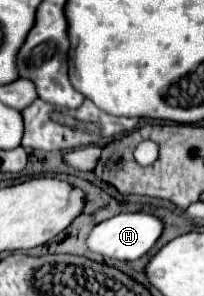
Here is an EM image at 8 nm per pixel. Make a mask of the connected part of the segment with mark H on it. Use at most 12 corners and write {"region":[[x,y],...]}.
{"region":[[120,213],[94,225],[88,251],[134,261],[152,249],[162,221]]}

